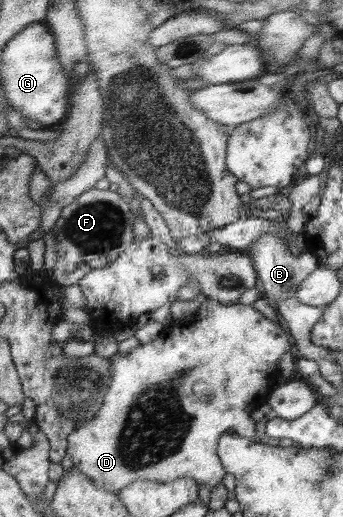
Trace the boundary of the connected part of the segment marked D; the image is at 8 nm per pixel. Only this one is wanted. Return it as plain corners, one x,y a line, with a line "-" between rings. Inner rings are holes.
205,298
199,306
197,313
187,316
181,321
172,321
163,327
157,339
146,344
139,344
128,354
121,356
119,352
111,357
110,365
112,376
110,387
106,394
105,401
98,414
77,430
71,432
69,437
69,449
67,455
71,455
73,466
83,472
89,480
95,481
95,485
103,488
103,492
118,492
123,490
131,483
139,482
139,480
153,480
157,483
170,483
180,478
190,478
198,483
198,486
207,484
209,490
217,488
219,484
223,484
223,479
227,479
226,468
218,459
218,443
221,437
227,433
243,436
244,439
258,441
257,431
255,431
256,421
251,415
255,415
255,411
259,411
259,407
263,407
267,403
270,393
279,387
279,377
283,375
283,359
287,359
287,355
295,355
295,338
288,330
288,326
284,325
283,319
279,318
279,323
275,319
268,319
267,315
263,315
263,311
259,311
259,307
253,304
224,304
219,300

